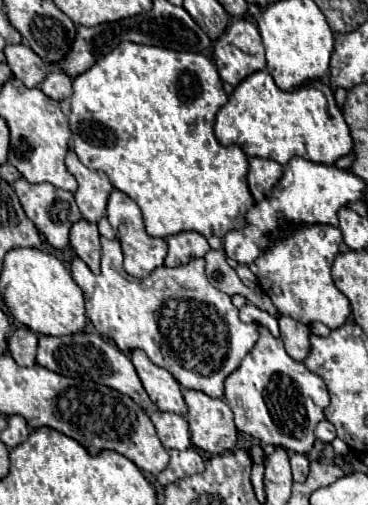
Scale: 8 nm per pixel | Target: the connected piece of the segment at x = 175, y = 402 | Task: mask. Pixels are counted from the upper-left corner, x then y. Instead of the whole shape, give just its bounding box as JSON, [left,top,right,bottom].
[131,350,187,416]

